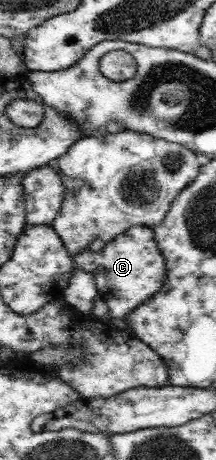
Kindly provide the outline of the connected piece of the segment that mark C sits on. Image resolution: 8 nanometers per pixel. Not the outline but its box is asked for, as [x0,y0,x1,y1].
[73,226,166,332]

